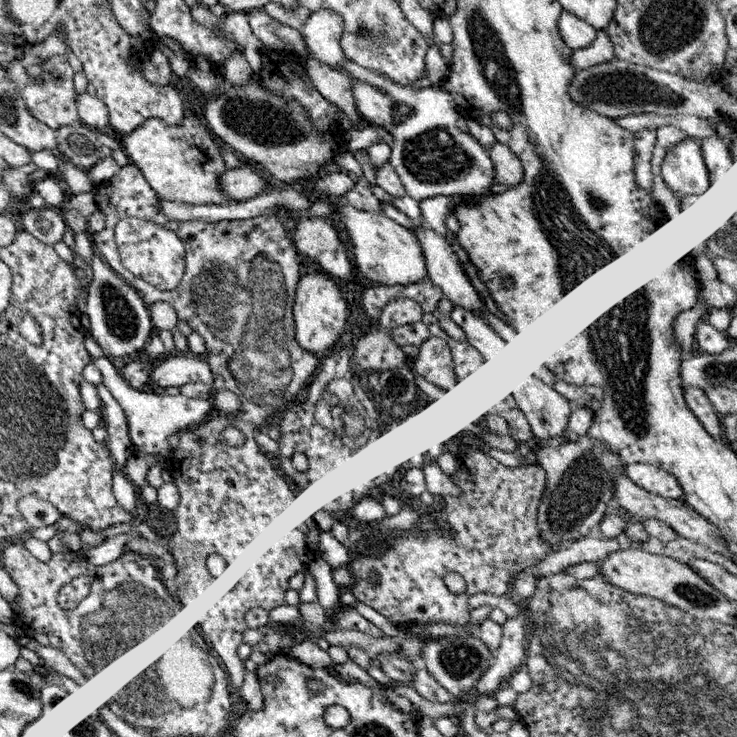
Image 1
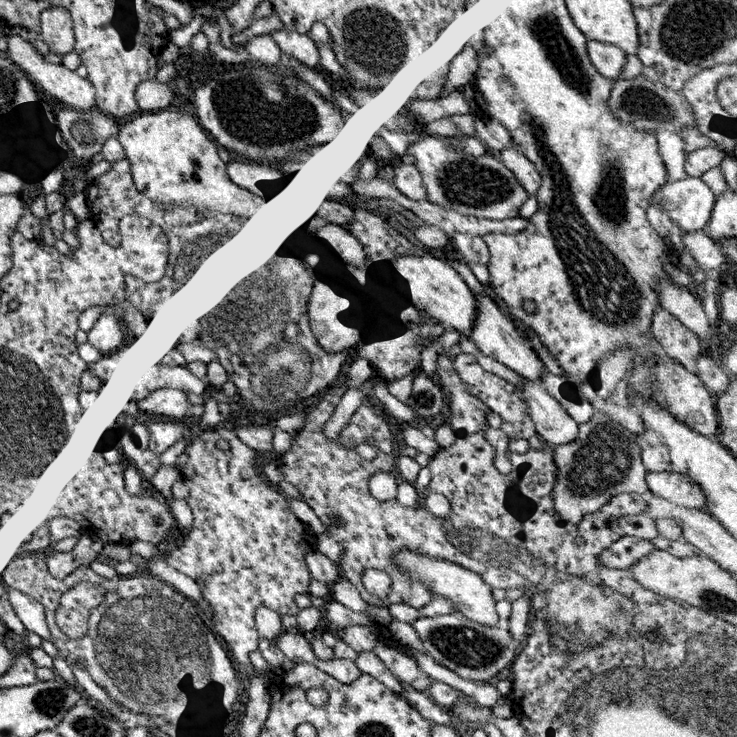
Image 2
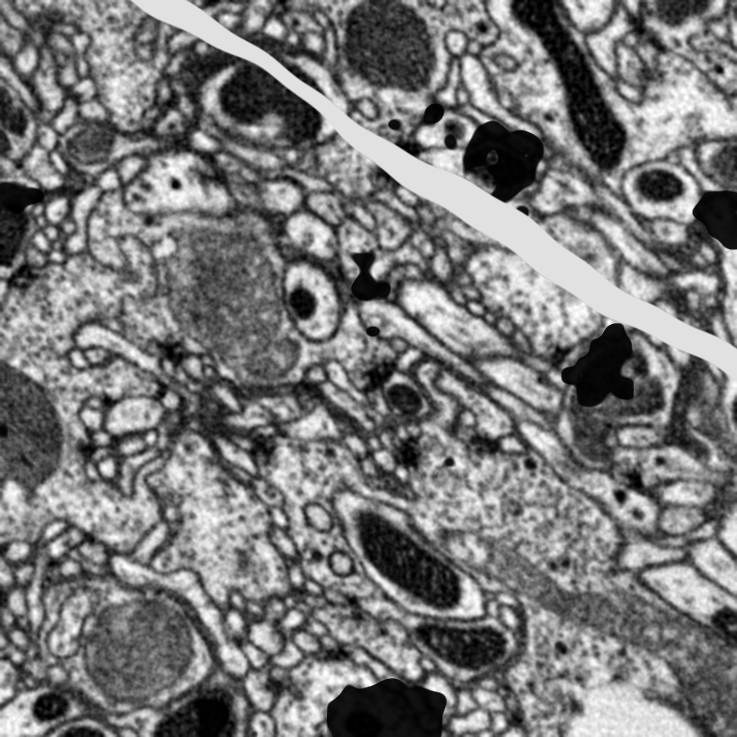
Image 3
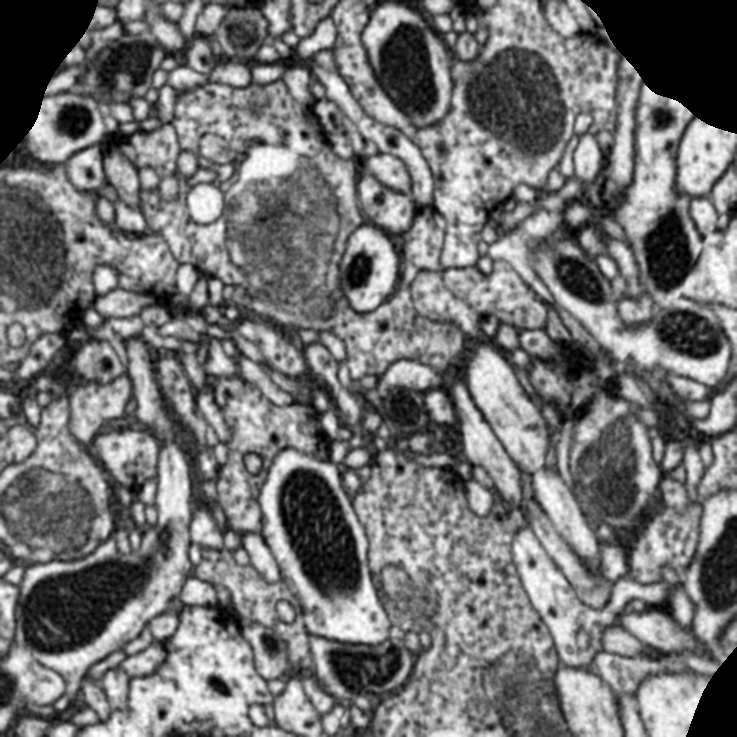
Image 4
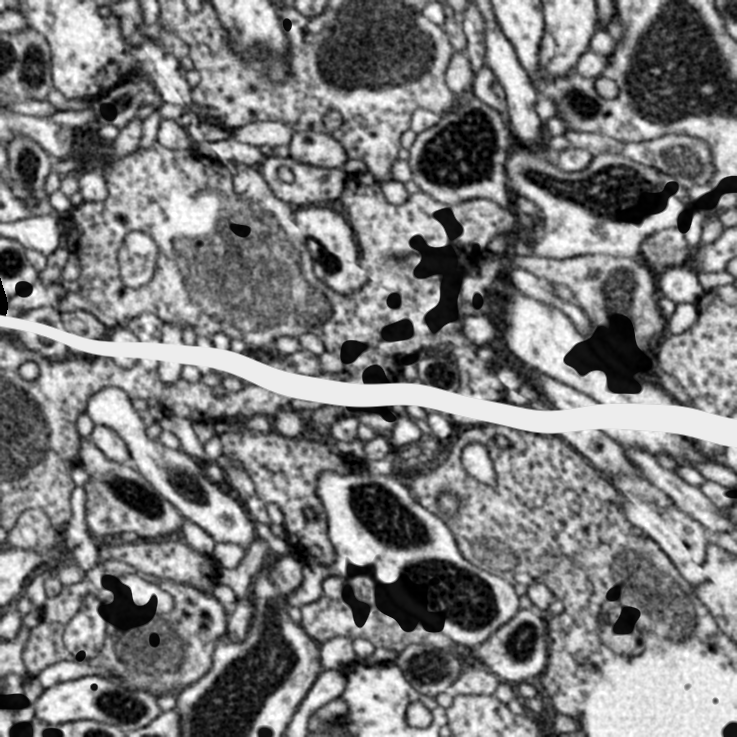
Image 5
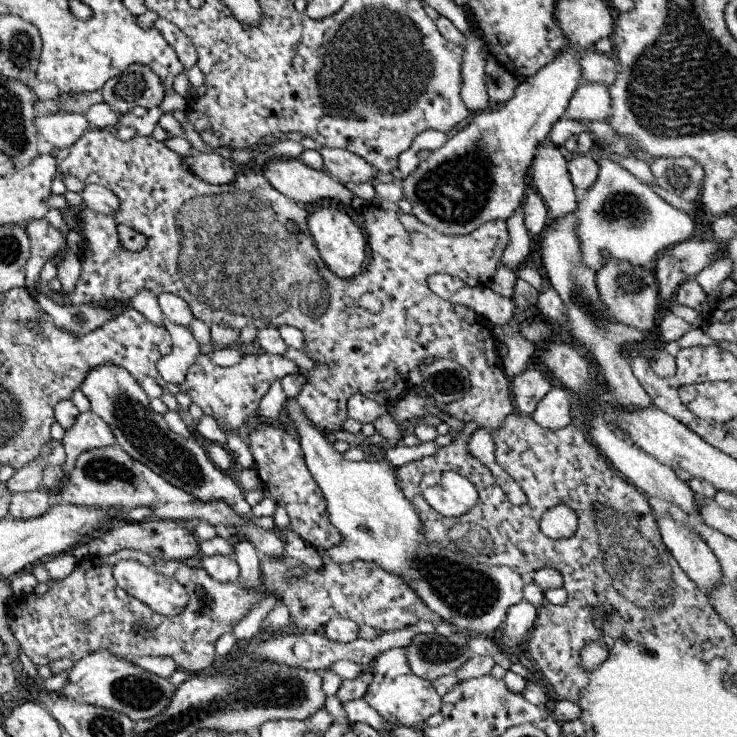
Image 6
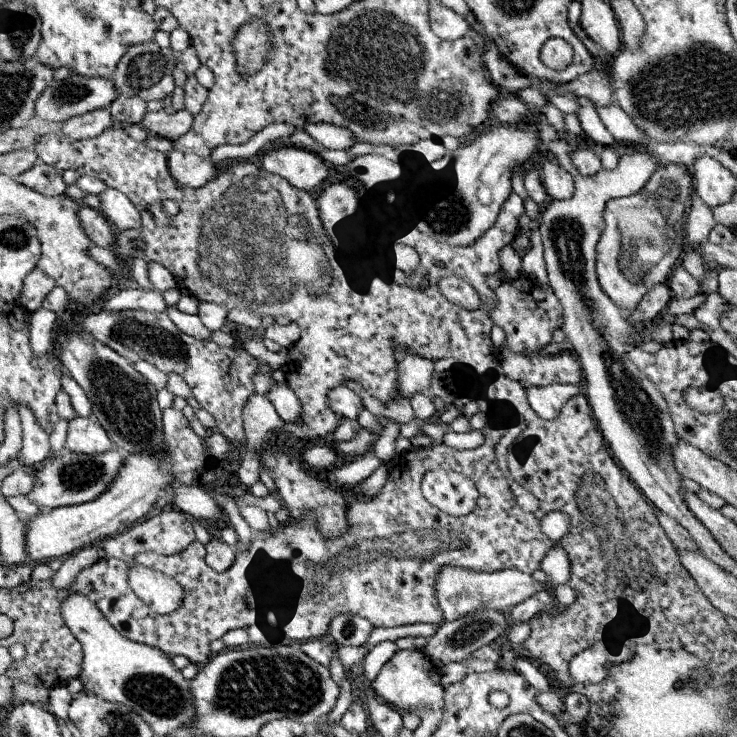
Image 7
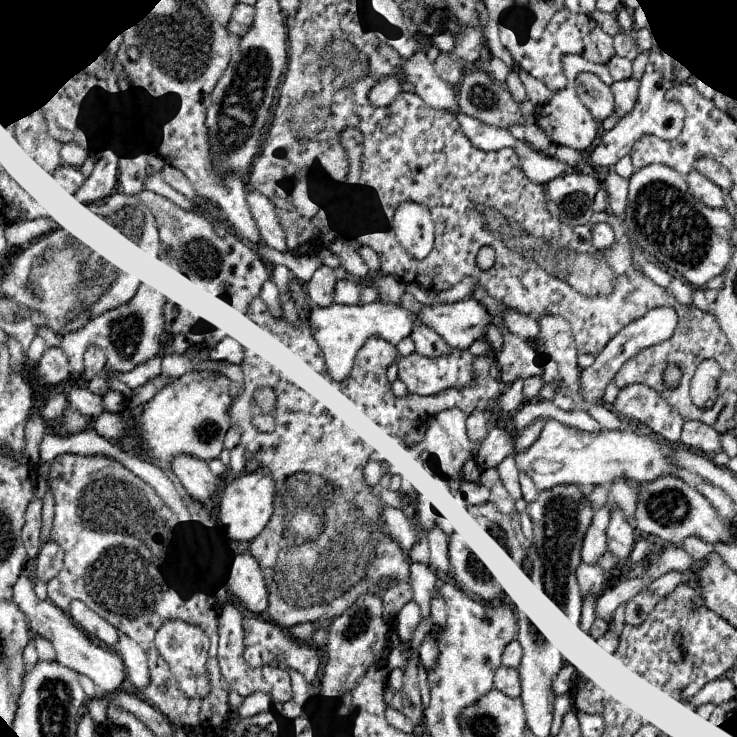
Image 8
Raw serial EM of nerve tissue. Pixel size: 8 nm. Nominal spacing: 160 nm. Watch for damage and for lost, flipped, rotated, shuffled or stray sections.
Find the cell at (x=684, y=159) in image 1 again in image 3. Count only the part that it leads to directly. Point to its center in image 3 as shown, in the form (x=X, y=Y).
(x=658, y=190)

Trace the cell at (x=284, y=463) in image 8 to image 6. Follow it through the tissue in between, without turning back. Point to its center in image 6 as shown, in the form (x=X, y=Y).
(x=240, y=254)

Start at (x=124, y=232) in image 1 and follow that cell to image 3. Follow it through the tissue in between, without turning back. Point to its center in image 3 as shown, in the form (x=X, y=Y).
(x=0, y=419)

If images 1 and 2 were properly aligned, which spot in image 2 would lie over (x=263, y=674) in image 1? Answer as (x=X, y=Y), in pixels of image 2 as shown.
(x=272, y=680)

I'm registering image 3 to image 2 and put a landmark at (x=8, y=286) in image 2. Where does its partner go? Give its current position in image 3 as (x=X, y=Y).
(x=9, y=306)

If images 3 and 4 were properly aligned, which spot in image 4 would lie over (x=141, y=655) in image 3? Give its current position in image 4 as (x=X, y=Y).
(x=46, y=519)

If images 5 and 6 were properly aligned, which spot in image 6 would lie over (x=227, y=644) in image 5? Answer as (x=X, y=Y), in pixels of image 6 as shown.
(x=222, y=630)

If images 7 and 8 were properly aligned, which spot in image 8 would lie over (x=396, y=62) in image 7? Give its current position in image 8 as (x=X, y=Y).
(x=117, y=561)

